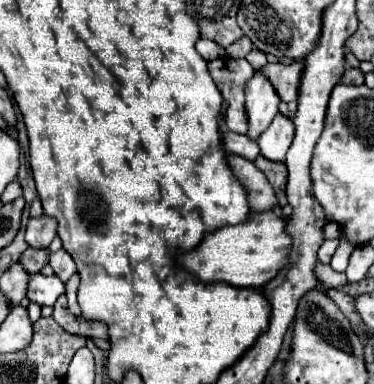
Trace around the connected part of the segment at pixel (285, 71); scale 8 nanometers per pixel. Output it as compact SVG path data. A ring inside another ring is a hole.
M294 61L292 65L268 63L262 69L258 69L258 73L262 73L272 83L272 87L278 93L278 97L288 103L288 101L296 101L302 67L304 67L302 61Z

